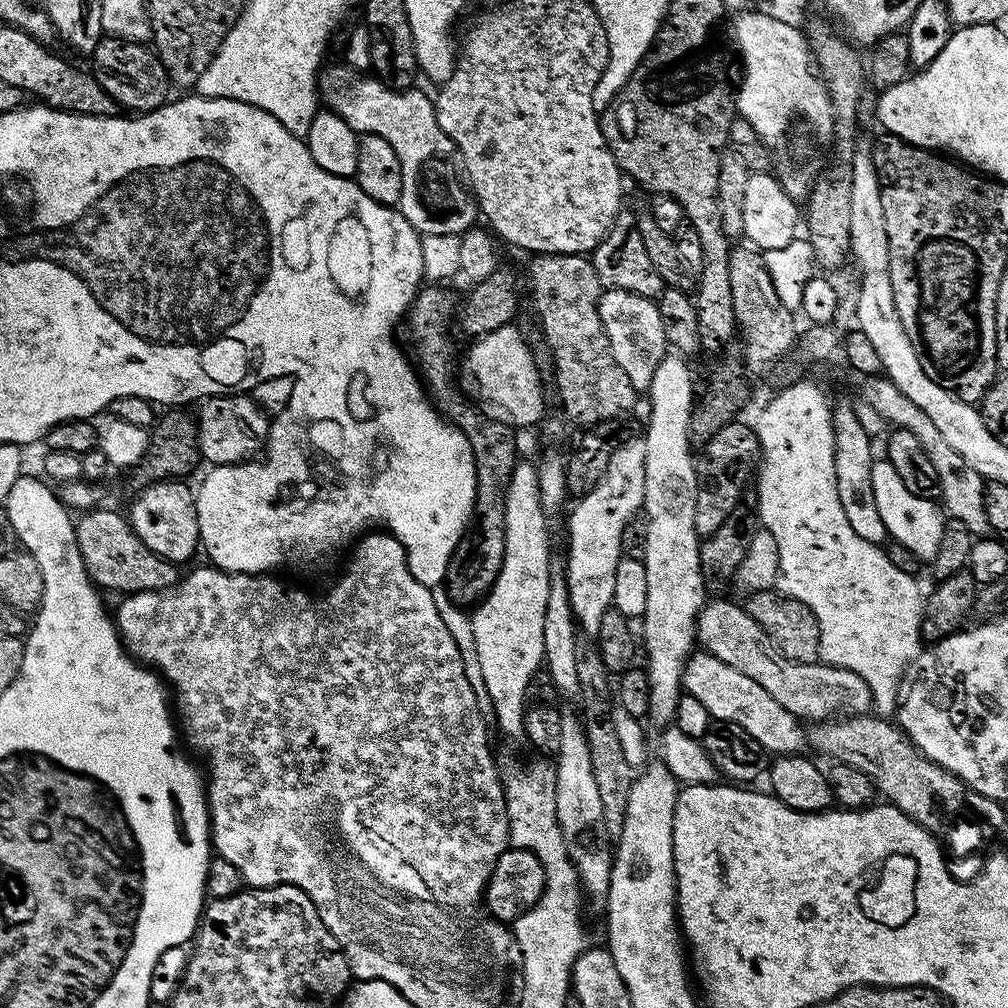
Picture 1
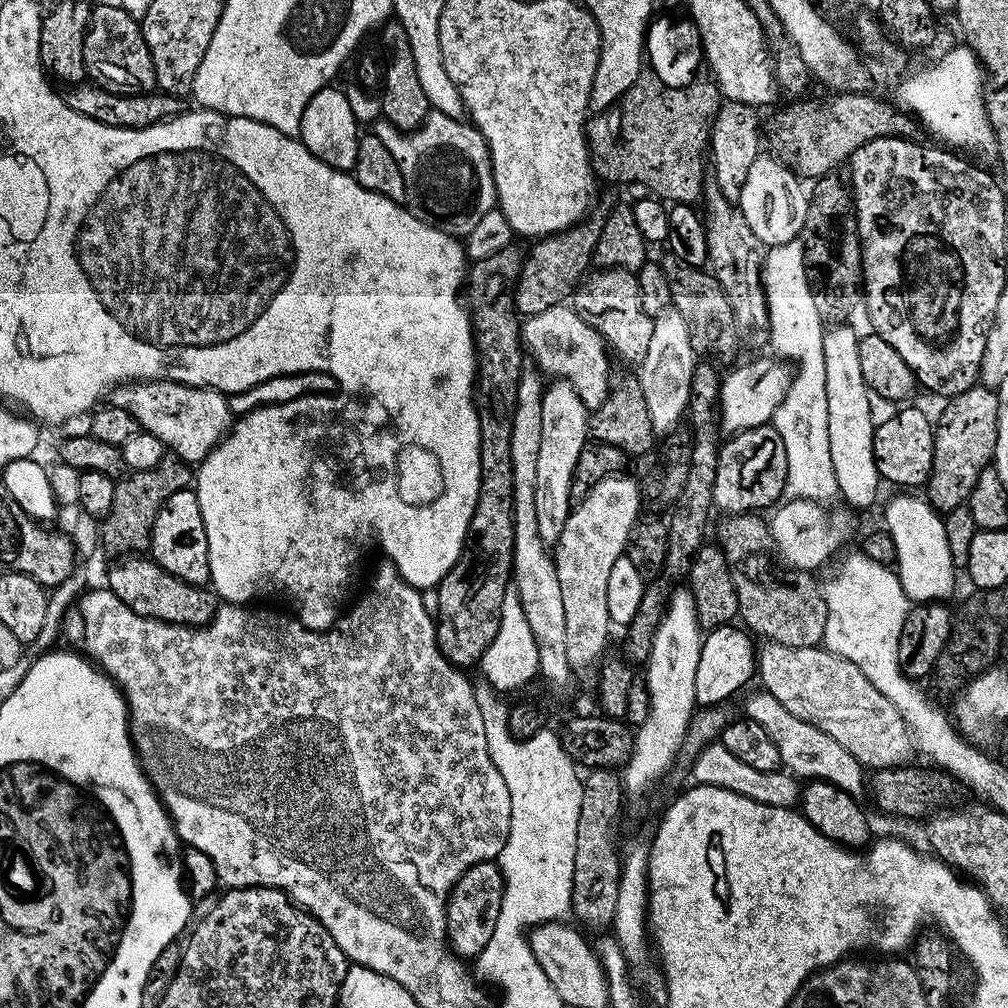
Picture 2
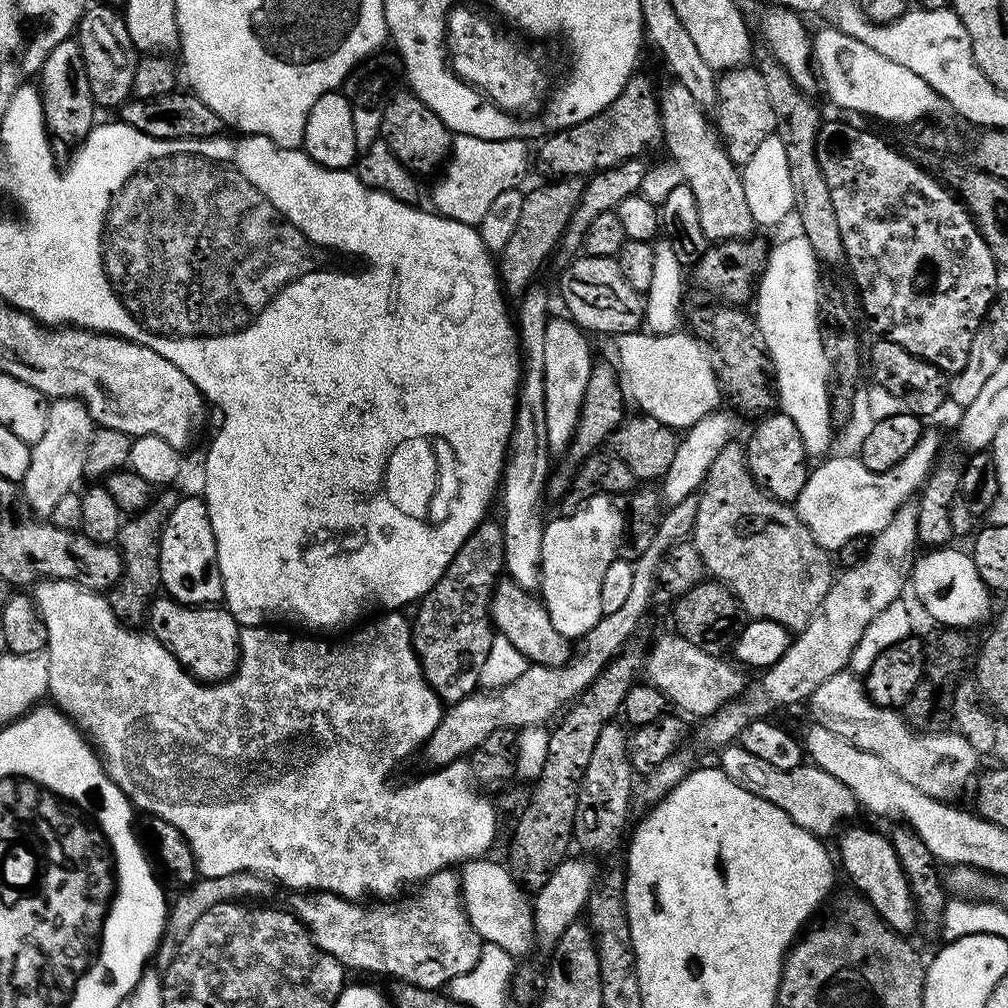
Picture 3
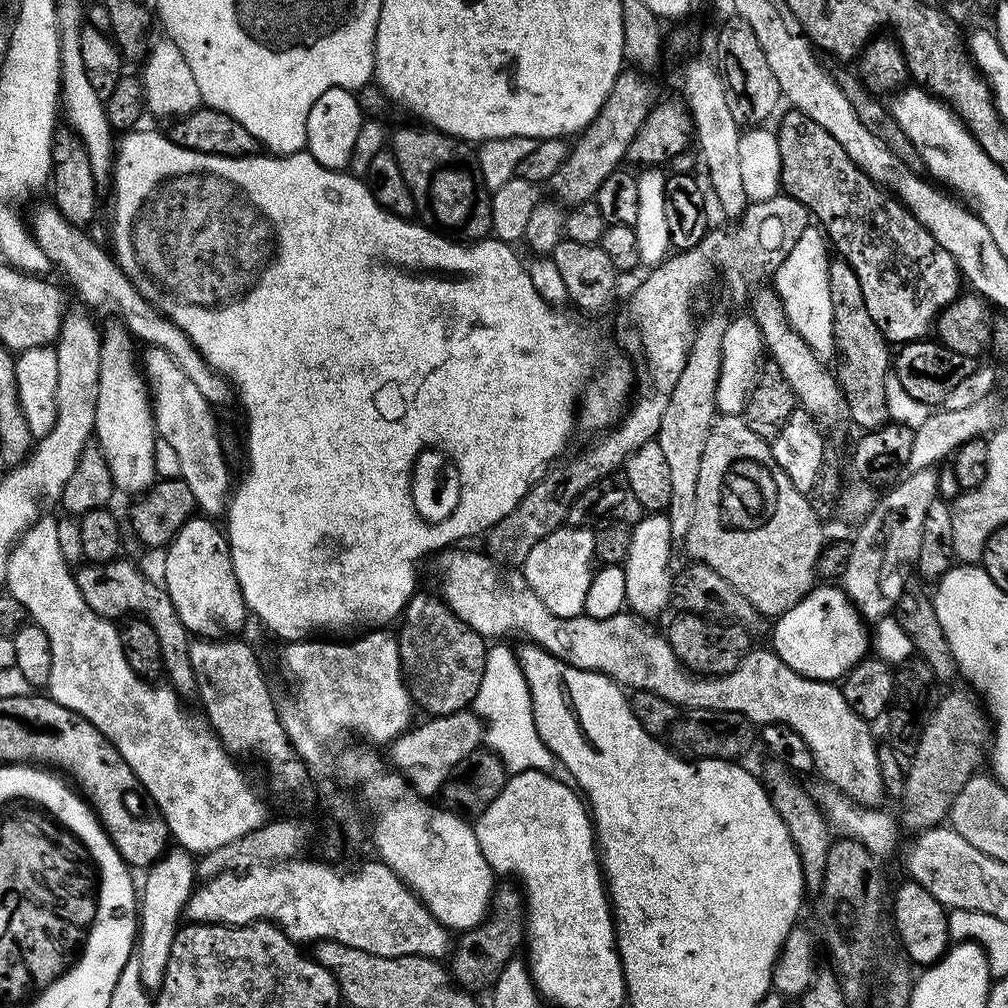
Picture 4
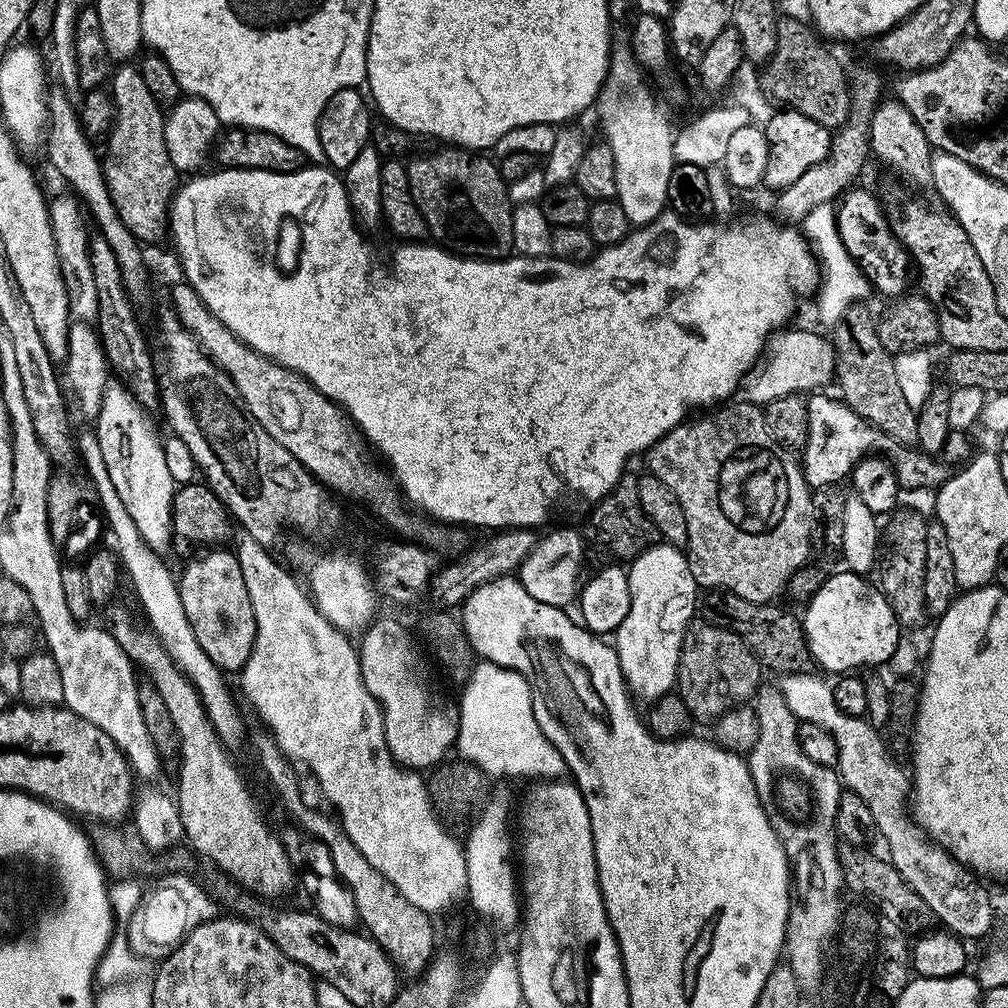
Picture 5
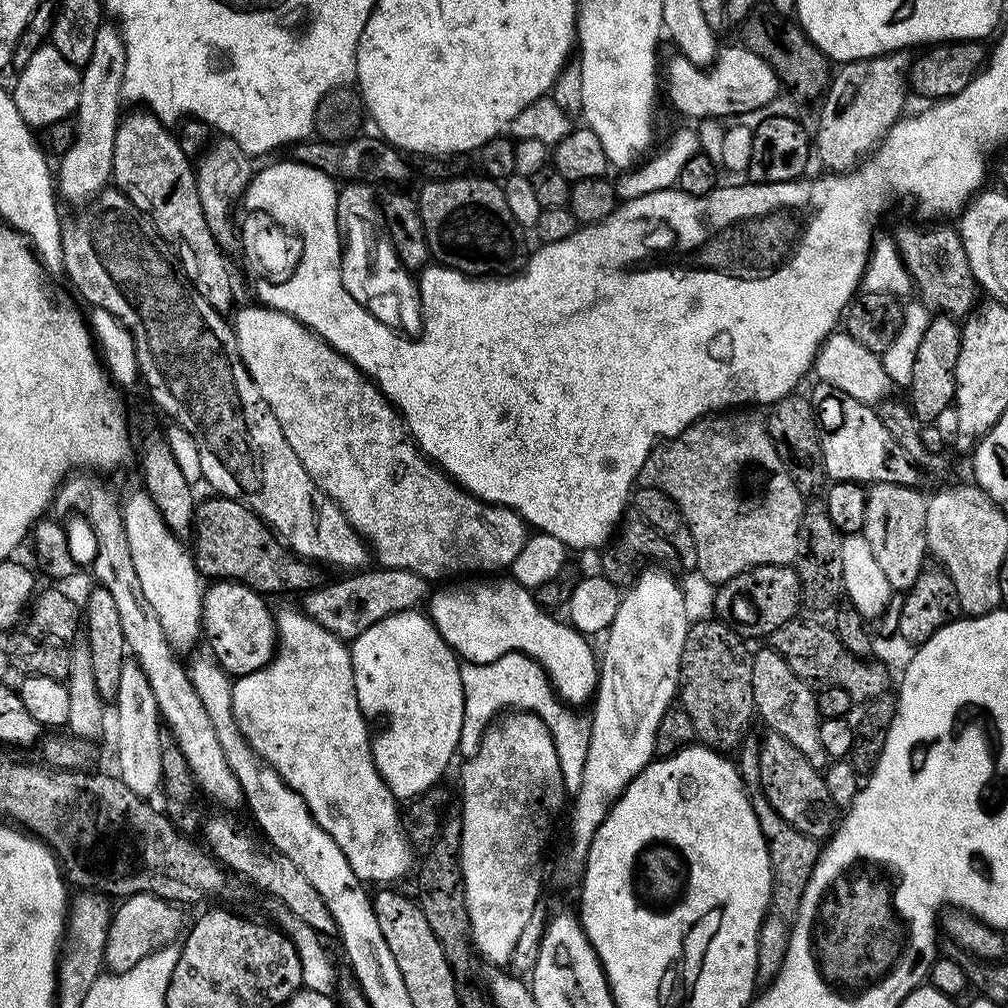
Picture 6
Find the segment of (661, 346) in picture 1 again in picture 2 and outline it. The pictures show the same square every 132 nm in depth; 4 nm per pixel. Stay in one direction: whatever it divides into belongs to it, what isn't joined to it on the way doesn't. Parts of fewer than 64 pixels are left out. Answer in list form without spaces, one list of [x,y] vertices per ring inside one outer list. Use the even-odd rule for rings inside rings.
[[[602,268],[593,271],[580,281],[580,287],[571,297],[570,304],[592,329],[599,332],[605,341],[615,351],[617,348],[626,359],[639,362],[646,358],[650,334],[654,334],[654,317],[646,314],[642,306],[642,294],[633,273],[624,268]]]

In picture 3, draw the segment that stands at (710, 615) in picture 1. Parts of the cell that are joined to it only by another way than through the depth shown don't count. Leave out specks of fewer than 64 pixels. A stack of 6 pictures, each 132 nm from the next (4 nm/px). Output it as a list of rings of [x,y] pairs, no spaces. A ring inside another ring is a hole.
[[[851,671],[836,672],[826,678],[812,691],[806,704],[812,707],[812,716],[816,719],[813,721],[819,727],[829,728],[835,736],[870,754],[878,754],[878,758],[882,758],[882,762],[886,762],[894,774],[918,786],[922,794],[930,794],[936,800],[955,801],[955,796],[964,788],[960,772],[975,773],[981,767],[982,756],[971,748],[970,742],[959,732],[914,732],[897,709],[875,704],[865,694],[861,677]]]

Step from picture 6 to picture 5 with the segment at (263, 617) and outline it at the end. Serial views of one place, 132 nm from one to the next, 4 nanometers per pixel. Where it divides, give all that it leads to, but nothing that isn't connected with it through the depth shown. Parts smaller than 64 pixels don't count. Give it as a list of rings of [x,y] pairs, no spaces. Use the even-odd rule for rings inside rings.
[[[208,550],[200,554],[205,556],[200,556],[197,560],[189,559],[184,573],[179,573],[178,583],[182,610],[186,610],[190,626],[194,626],[194,638],[198,638],[202,650],[210,654],[212,661],[221,670],[231,674],[239,673],[250,658],[256,637],[256,623],[236,553],[232,550],[220,551],[224,550]]]

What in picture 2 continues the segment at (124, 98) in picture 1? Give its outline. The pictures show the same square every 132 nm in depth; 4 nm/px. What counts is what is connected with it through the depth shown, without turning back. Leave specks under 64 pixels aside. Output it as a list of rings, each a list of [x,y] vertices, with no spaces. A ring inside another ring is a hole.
[[[119,3],[96,4],[88,23],[84,43],[87,79],[95,87],[105,88],[114,94],[129,96],[153,91],[157,87],[154,62],[146,46],[146,38],[140,29],[140,20],[121,8]]]

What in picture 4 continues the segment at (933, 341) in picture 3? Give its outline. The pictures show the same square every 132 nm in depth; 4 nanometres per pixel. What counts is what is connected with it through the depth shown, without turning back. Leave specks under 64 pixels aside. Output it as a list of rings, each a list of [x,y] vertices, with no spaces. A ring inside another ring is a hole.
[[[788,110],[780,120],[780,128],[775,129],[775,134],[778,138],[778,154],[782,158],[781,189],[793,200],[808,207],[815,223],[826,233],[831,247],[840,251],[837,252],[839,259],[853,268],[866,307],[878,324],[878,329],[896,346],[925,339],[933,331],[937,316],[961,295],[962,277],[954,258],[891,192],[867,176],[850,158],[850,154],[846,154],[846,150],[834,142],[832,135],[818,126],[818,122],[814,122],[814,118],[806,118],[806,114]]]

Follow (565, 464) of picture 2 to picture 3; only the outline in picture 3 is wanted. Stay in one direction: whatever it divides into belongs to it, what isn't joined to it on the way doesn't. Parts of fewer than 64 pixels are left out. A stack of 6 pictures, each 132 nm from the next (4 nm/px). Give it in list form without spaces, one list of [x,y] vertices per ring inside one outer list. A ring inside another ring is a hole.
[[[553,315],[546,326],[546,347],[542,354],[544,363],[544,389],[546,390],[546,442],[549,453],[567,453],[576,427],[580,422],[580,411],[586,398],[586,386],[594,367],[589,337],[571,318]]]

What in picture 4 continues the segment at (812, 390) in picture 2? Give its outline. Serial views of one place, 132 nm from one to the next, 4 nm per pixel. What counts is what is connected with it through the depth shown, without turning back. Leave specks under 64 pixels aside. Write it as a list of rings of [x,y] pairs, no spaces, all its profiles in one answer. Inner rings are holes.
[[[810,226],[794,242],[794,250],[786,254],[786,262],[777,270],[774,277],[774,291],[780,298],[784,316],[797,336],[801,336],[817,357],[828,358],[835,349],[834,326],[830,300],[830,244],[819,227]]]

